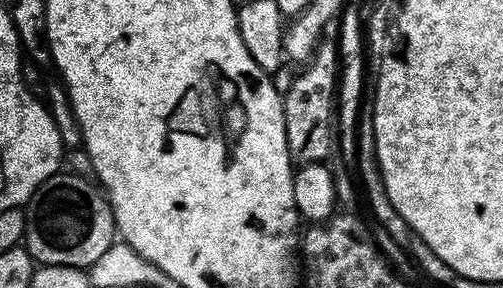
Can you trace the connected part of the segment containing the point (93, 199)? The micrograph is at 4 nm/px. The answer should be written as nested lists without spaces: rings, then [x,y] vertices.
[[[61,171],[39,185],[29,199],[23,244],[37,266],[69,265],[87,270],[88,266],[105,254],[106,247],[117,240],[112,206],[107,196],[89,181]]]

